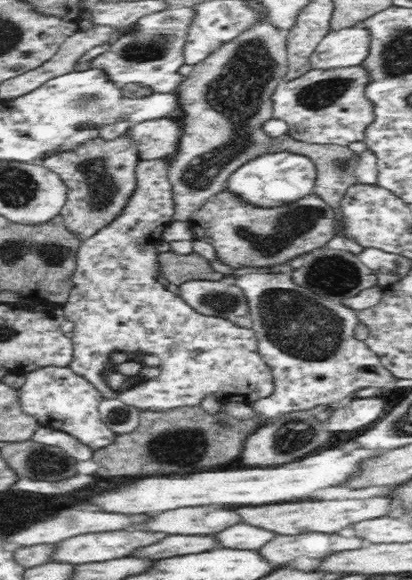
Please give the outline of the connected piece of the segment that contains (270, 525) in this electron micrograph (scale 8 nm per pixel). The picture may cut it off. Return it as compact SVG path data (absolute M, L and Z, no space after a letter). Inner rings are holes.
M373 497L373 499L361 499L361 501L301 501L301 503L281 503L281 505L269 505L269 507L241 507L235 509L235 513L241 517L241 523L247 523L251 527L259 527L277 535L301 535L301 533L335 533L351 523L363 521L363 519L375 519L385 515L389 505L389 499L385 497Z

